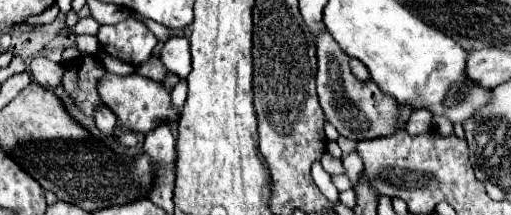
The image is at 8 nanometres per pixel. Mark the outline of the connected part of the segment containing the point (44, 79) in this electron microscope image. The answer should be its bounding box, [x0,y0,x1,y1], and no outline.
[29,57,67,89]

